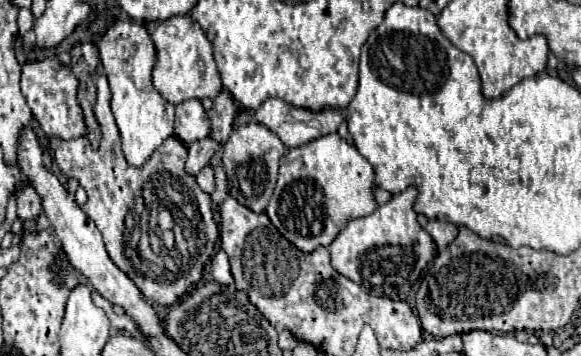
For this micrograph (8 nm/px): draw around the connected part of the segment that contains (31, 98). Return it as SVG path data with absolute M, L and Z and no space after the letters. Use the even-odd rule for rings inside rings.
M57 56L25 62L21 66L21 92L46 136L63 140L85 136L85 120L77 104L77 76L73 76L69 64L61 64Z

